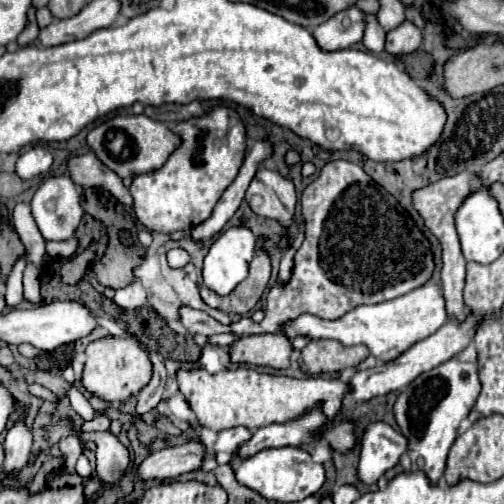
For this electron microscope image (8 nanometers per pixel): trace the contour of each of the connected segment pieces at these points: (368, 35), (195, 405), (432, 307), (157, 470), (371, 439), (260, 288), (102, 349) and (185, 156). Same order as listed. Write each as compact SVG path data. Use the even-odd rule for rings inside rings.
M368 15L364 37L362 37L364 47L372 53L380 53L380 51L384 51L384 41L386 41L386 31L380 27L380 23L376 21L374 15Z
M246 367L222 369L218 373L208 373L206 369L178 369L176 381L198 423L212 431L224 431L236 425L258 429L270 423L286 423L314 409L316 405L320 405L324 413L332 419L338 417L342 397L348 389L348 385L338 379L294 379L282 375L266 375Z
M426 283L392 301L376 305L360 305L334 321L326 321L308 313L300 315L296 321L284 325L284 335L288 335L290 339L296 335L308 335L310 339L334 339L344 346L366 345L376 359L380 359L382 363L390 363L418 341L436 333L446 321L448 313L440 283Z
M196 439L186 441L182 445L164 447L160 451L150 453L140 465L142 479L174 479L184 473L196 471L204 465L204 445Z
M370 423L360 439L360 479L376 483L380 475L392 469L406 451L406 439L386 423Z
M258 247L254 261L250 265L250 275L226 297L216 295L208 287L200 289L200 297L208 307L220 309L224 313L236 313L236 315L246 315L250 313L256 303L260 301L266 285L270 279L270 259L268 255Z
M104 337L92 341L86 347L86 365L82 383L86 391L102 397L104 401L126 401L132 393L138 393L148 385L152 377L152 363L148 357L148 349L138 345L136 337Z
M216 107L202 117L178 123L174 133L180 135L182 143L166 165L154 173L138 175L130 185L136 219L156 233L186 231L206 221L226 187L238 175L246 151L244 125L236 111L228 107Z

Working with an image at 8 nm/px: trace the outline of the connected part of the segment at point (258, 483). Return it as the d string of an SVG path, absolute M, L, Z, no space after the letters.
M280 447L280 449L262 449L260 453L252 457L236 457L236 453L230 459L230 465L234 469L234 475L240 485L246 485L248 489L260 493L268 501L288 503L288 501L302 501L314 493L324 483L324 467L320 463L314 463L310 453L300 447Z

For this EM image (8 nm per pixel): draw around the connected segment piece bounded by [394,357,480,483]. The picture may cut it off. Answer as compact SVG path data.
M452 357L440 367L418 375L408 387L404 387L394 403L394 419L400 433L408 439L408 455L412 459L412 471L424 471L432 483L436 483L446 467L446 455L456 439L460 423L472 411L480 395L480 381L476 363L460 361Z

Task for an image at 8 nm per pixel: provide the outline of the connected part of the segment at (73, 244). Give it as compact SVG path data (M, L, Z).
M72 237L72 239L68 239L68 241L58 241L58 243L56 243L56 241L50 241L48 247L46 247L46 251L48 251L54 259L66 259L66 257L72 257L72 255L74 255L76 247L78 247L78 239Z

